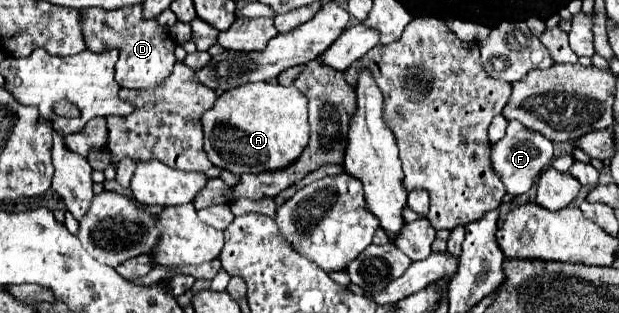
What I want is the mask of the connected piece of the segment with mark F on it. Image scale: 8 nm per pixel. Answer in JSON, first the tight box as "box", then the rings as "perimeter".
{"box":[491,120,553,196],"perimeter":[[[515,120],[509,122],[509,130],[507,130],[505,138],[491,146],[493,170],[495,170],[495,174],[499,174],[503,186],[507,188],[507,194],[511,194],[511,196],[525,194],[533,186],[537,174],[541,174],[541,170],[549,164],[551,156],[553,156],[551,140],[547,140],[543,134],[529,130],[527,126],[523,126],[521,122],[515,122]]]}

